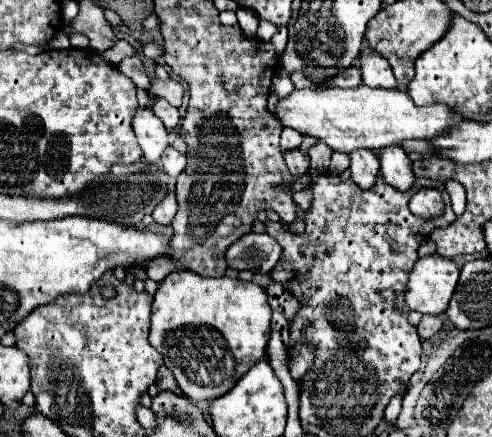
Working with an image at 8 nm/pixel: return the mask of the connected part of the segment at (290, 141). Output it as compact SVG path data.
M291 127L283 129L283 133L281 133L281 149L283 149L283 151L289 151L289 149L297 149L299 145L301 145L301 135L299 135L299 131L295 131L295 129L291 129Z

